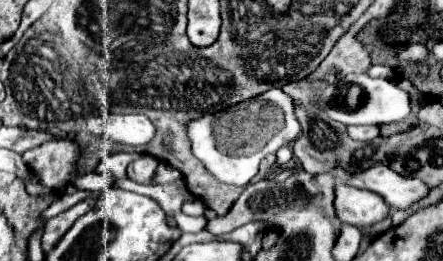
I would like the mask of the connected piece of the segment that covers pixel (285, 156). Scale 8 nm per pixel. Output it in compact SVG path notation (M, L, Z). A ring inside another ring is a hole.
M284 146L277 151L276 156L278 157L276 164L271 168L271 172L266 179L271 179L278 168L288 164L293 158L293 152L287 146Z

